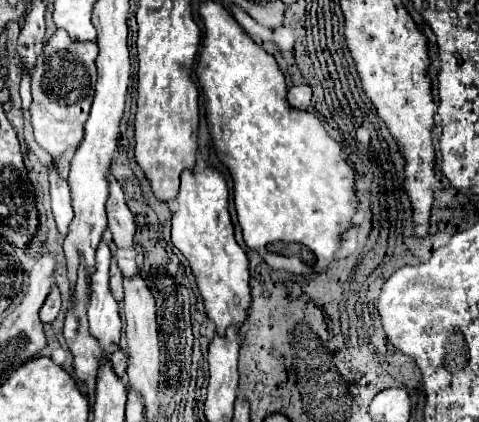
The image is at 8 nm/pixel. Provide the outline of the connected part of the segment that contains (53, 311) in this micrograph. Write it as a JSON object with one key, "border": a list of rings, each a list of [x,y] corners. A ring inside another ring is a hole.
{"border":[[[54,286],[54,288],[50,290],[50,294],[48,294],[44,306],[40,308],[40,322],[42,322],[42,324],[52,324],[52,322],[56,320],[56,316],[58,316],[58,310],[60,310],[60,292],[58,292],[58,288]]]}

